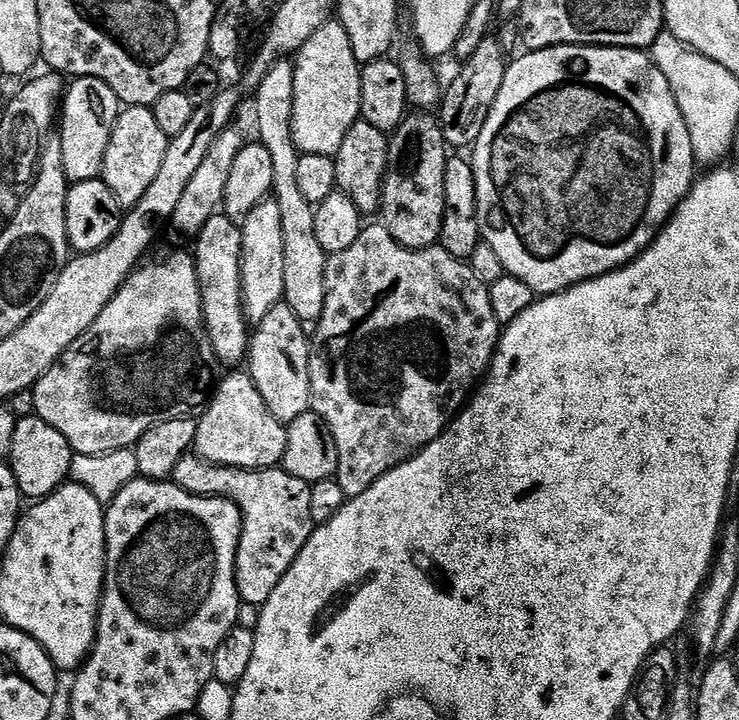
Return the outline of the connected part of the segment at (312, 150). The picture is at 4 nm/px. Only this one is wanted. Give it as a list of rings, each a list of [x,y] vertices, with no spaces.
[[[332,18],[322,25],[295,53],[293,142],[299,153],[322,154],[335,158],[350,126],[361,119],[361,65],[354,58],[350,34],[346,34],[339,19]]]

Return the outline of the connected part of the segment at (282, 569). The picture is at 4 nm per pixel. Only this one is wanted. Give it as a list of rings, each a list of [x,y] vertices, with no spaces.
[[[195,454],[184,456],[178,464],[173,476],[174,483],[185,488],[195,496],[214,496],[232,501],[240,507],[242,527],[240,529],[240,549],[236,555],[236,585],[240,591],[241,601],[245,605],[263,606],[270,594],[282,582],[282,578],[290,570],[290,566],[298,558],[298,554],[306,546],[312,536],[314,527],[310,516],[310,494],[312,485],[302,478],[294,478],[294,474],[285,472],[283,467],[275,468],[222,468],[219,464],[210,464]]]

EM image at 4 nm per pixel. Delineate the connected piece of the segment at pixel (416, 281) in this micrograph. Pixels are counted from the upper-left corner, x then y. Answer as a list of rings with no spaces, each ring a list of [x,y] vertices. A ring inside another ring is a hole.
[[[380,222],[370,225],[369,228],[367,225],[361,231],[358,242],[350,246],[350,250],[329,255],[326,266],[326,306],[322,310],[322,318],[314,328],[316,336],[314,332],[314,347],[310,358],[311,411],[318,413],[330,426],[330,434],[334,434],[334,446],[338,446],[338,470],[334,478],[338,486],[342,486],[345,497],[362,494],[379,476],[385,476],[391,468],[405,464],[427,444],[440,439],[441,434],[473,395],[482,377],[492,367],[492,358],[496,355],[496,346],[502,335],[502,326],[496,321],[494,306],[490,306],[488,290],[489,285],[477,278],[471,263],[454,257],[441,246],[415,250],[404,248]]]

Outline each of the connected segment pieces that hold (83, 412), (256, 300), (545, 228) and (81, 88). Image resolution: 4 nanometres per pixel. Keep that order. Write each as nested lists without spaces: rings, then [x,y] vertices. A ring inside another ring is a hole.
[[[191,251],[172,252],[165,260],[160,260],[157,264],[147,264],[137,267],[136,271],[128,277],[128,281],[117,290],[114,299],[104,307],[102,314],[98,314],[95,322],[60,355],[60,360],[36,383],[34,389],[36,394],[35,415],[42,417],[46,422],[50,422],[50,426],[54,426],[54,430],[58,430],[58,434],[62,434],[62,438],[66,438],[66,442],[70,442],[72,451],[77,457],[105,456],[123,448],[132,448],[154,426],[166,422],[177,414],[187,413],[184,411],[187,410],[188,404],[197,410],[203,409],[214,385],[217,383],[216,364],[218,365],[218,357],[216,351],[212,349],[212,340],[208,336],[208,328],[204,325],[204,299],[202,298],[200,278],[193,253]]]
[[[275,199],[264,200],[242,222],[243,254],[240,264],[241,292],[244,295],[245,317],[259,324],[266,314],[281,303],[285,294],[285,243],[282,214]]]
[[[559,44],[537,52],[528,50],[523,54],[525,56],[507,65],[505,82],[471,149],[470,161],[476,173],[477,212],[484,212],[484,216],[477,215],[483,243],[494,246],[494,254],[498,254],[498,258],[504,256],[502,266],[507,275],[526,282],[533,294],[545,297],[553,292],[566,292],[576,284],[614,272],[645,252],[692,188],[698,176],[698,161],[690,142],[690,130],[686,130],[686,122],[670,90],[670,82],[666,82],[666,74],[658,70],[647,51],[638,48],[599,48],[596,44]]]
[[[81,76],[67,85],[62,97],[62,119],[59,121],[58,131],[62,138],[62,162],[69,181],[94,180],[103,173],[106,146],[110,146],[112,131],[121,111],[122,105],[120,99],[114,94],[114,90],[110,90],[110,86],[106,86],[106,82],[98,78]]]

